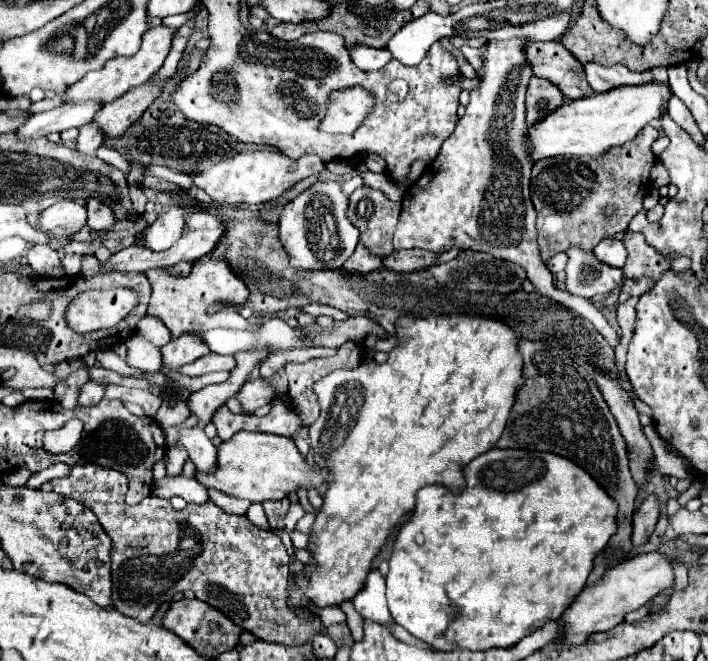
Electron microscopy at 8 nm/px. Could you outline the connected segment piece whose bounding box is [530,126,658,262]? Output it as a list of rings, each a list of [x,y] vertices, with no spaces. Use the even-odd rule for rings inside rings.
[[[644,126],[634,140],[610,148],[600,158],[556,156],[534,164],[530,194],[538,214],[538,246],[544,262],[570,248],[570,244],[582,244],[586,250],[594,250],[600,240],[612,238],[628,228],[632,216],[642,210],[642,200],[650,190],[650,170],[656,164],[650,144],[656,138],[658,130]],[[606,204],[616,204],[616,212],[610,218],[602,214]]]

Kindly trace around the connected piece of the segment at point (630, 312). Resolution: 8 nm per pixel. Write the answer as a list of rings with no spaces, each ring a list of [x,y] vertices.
[[[630,298],[630,300],[626,300],[624,304],[618,304],[618,310],[616,310],[616,318],[618,318],[620,330],[622,330],[620,344],[618,344],[618,348],[616,348],[616,356],[618,356],[618,368],[620,368],[620,370],[624,370],[628,342],[630,342],[630,336],[632,336],[632,332],[634,332],[634,318],[636,318],[634,306],[636,306],[636,302],[638,302],[636,298]]]

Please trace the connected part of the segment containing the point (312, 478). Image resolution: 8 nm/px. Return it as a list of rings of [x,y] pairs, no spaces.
[[[242,430],[218,446],[216,470],[210,474],[196,470],[194,478],[202,486],[214,488],[232,498],[264,502],[264,500],[282,500],[290,492],[296,492],[300,486],[316,488],[318,484],[326,482],[326,472],[308,466],[304,456],[300,456],[292,438]]]

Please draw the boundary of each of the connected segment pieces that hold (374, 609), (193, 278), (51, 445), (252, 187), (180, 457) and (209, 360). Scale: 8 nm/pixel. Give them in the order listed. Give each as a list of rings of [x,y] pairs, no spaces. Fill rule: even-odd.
[[[370,570],[366,584],[358,592],[358,596],[354,598],[354,606],[362,618],[370,618],[370,620],[380,622],[380,624],[392,622],[384,592],[386,592],[386,586],[384,586],[382,574],[378,570]]]
[[[204,256],[194,264],[190,276],[184,278],[170,276],[166,270],[160,268],[146,272],[146,278],[150,280],[152,286],[148,314],[158,316],[174,336],[210,328],[242,328],[242,330],[248,328],[248,322],[234,308],[246,300],[248,288],[242,280],[238,280],[230,272],[230,266],[224,260],[214,260],[212,256]],[[212,304],[222,304],[224,308],[218,314],[208,314],[206,308]]]
[[[70,420],[68,424],[64,424],[58,430],[52,430],[44,436],[44,444],[48,452],[68,452],[74,444],[78,444],[82,434],[82,422],[80,420]]]
[[[252,150],[252,152],[236,152],[234,156],[228,156],[222,162],[218,162],[216,166],[212,166],[204,172],[198,172],[194,176],[194,184],[198,188],[202,188],[206,194],[210,194],[212,200],[216,200],[216,202],[226,202],[226,204],[244,202],[244,204],[255,205],[281,196],[288,188],[292,188],[298,180],[306,178],[308,172],[322,172],[322,170],[324,170],[324,162],[318,156],[312,156],[312,154],[304,154],[298,160],[292,160],[278,150]]]
[[[172,448],[166,452],[166,476],[180,476],[182,474],[182,466],[188,460],[186,452],[180,448],[178,452],[172,452]]]
[[[206,354],[186,366],[180,368],[182,374],[186,376],[204,376],[208,372],[218,372],[218,370],[226,370],[230,372],[234,368],[234,358],[232,356],[220,356],[220,354]]]

